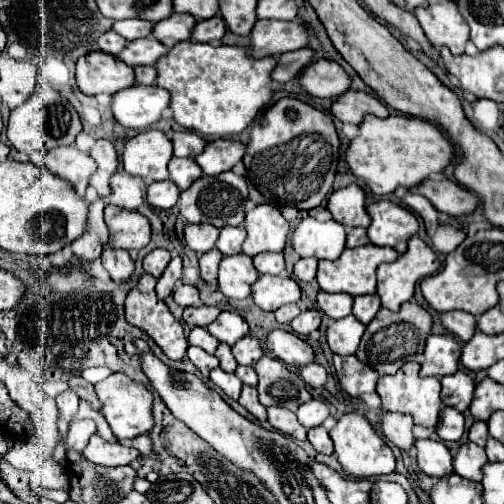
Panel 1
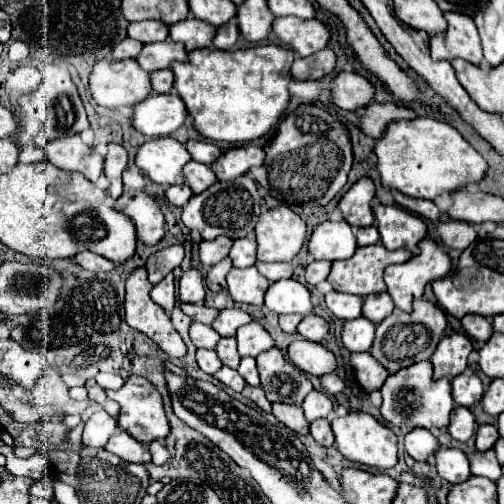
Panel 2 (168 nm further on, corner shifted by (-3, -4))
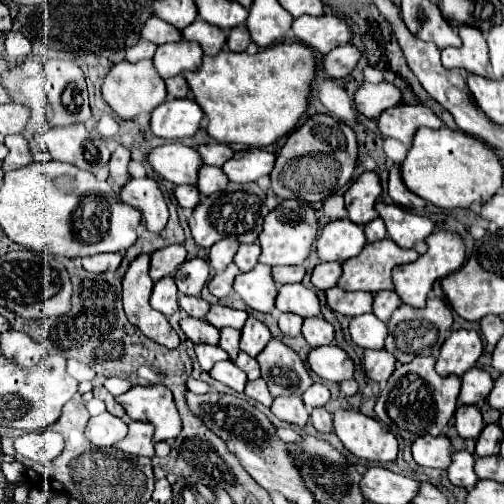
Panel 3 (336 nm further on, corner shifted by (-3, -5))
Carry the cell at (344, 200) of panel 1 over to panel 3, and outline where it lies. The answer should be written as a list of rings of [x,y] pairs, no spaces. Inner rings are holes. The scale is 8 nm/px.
[[[363,173],[353,185],[345,191],[345,209],[349,211],[349,219],[357,225],[365,225],[373,221],[377,215],[375,201],[381,195],[381,183],[377,173]]]

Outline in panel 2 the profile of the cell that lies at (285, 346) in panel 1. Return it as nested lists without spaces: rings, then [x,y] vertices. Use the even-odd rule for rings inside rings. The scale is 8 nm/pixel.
[[[295,340],[289,346],[287,354],[297,368],[313,376],[325,376],[337,370],[337,360],[333,352],[327,350],[323,344],[313,344],[309,340]]]

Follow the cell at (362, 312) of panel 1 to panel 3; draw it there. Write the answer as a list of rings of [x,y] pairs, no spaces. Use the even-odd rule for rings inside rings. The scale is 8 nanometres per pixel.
[[[379,291],[377,295],[373,295],[373,313],[387,323],[393,315],[393,311],[401,305],[401,299],[395,295],[395,291]]]

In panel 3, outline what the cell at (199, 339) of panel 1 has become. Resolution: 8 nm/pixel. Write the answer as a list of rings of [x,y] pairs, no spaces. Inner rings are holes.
[[[183,317],[181,319],[181,329],[193,343],[207,343],[207,345],[217,345],[219,343],[219,329],[215,329],[213,325],[209,325],[203,319]]]

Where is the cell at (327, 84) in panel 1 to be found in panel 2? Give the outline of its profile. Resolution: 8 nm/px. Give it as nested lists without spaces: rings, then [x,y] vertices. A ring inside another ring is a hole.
[[[341,72],[333,80],[333,102],[343,110],[363,110],[373,100],[373,96],[373,84],[355,72]]]

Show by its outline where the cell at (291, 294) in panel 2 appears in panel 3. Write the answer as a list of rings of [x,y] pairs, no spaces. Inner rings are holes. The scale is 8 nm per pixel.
[[[301,283],[281,285],[275,301],[279,311],[295,313],[301,317],[317,317],[319,315],[319,299],[313,289],[303,287]]]

